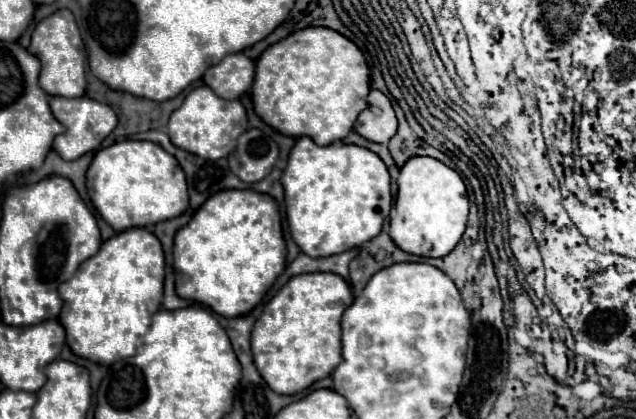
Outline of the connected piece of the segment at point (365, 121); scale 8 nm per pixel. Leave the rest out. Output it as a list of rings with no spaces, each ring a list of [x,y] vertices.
[[[372,89],[368,95],[368,107],[358,115],[354,129],[364,139],[386,145],[394,137],[396,127],[398,127],[398,121],[390,99],[382,91]]]

